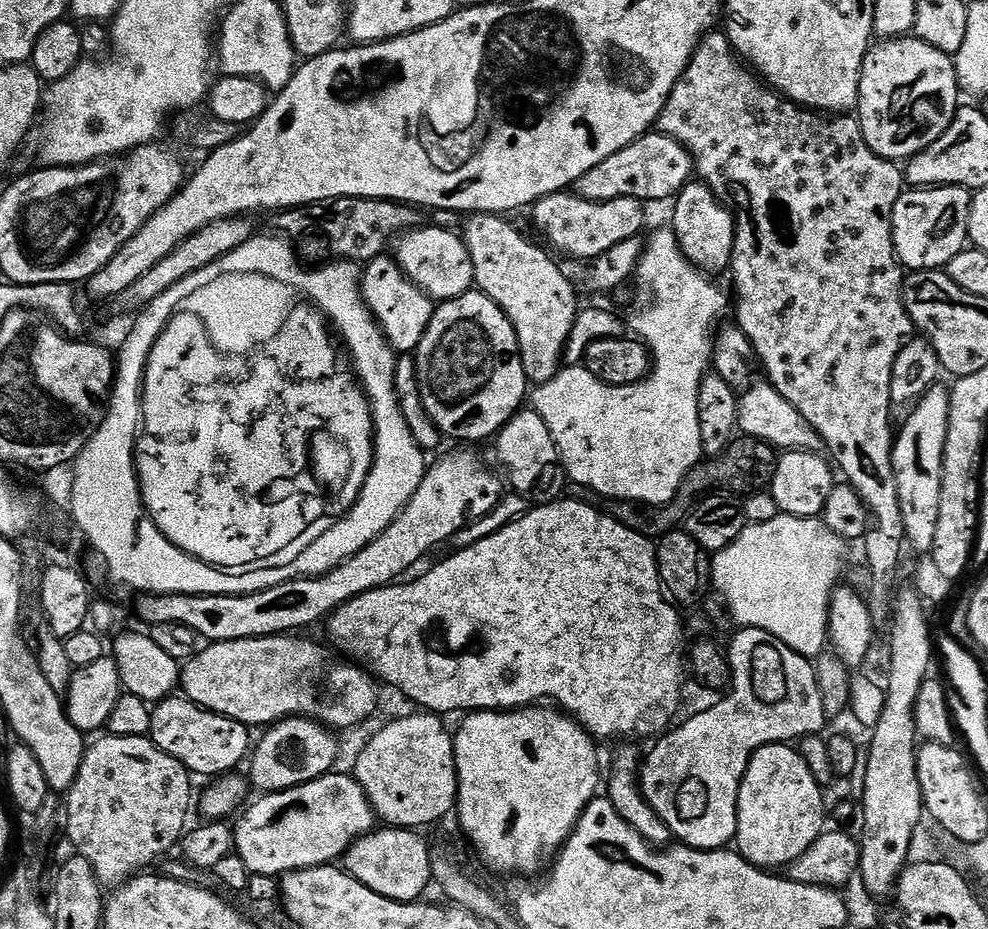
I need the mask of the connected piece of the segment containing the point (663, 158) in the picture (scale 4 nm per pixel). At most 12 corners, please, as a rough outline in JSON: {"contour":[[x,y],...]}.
{"contour":[[649,134],[594,166],[583,200],[671,201],[693,176],[672,136]]}

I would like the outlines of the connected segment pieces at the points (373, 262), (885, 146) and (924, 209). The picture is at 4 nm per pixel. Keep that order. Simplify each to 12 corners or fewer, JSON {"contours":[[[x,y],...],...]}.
{"contours":[[[395,259],[367,261],[360,291],[397,353],[434,324],[434,301]],[[877,43],[860,75],[864,141],[907,162],[962,104],[949,53]],[[905,190],[892,240],[905,269],[944,270],[965,251],[972,197]]]}

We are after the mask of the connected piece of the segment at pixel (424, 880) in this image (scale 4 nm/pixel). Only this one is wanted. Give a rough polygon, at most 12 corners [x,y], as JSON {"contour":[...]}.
{"contour":[[392,828],[359,841],[352,880],[415,904],[433,883],[421,833]]}

